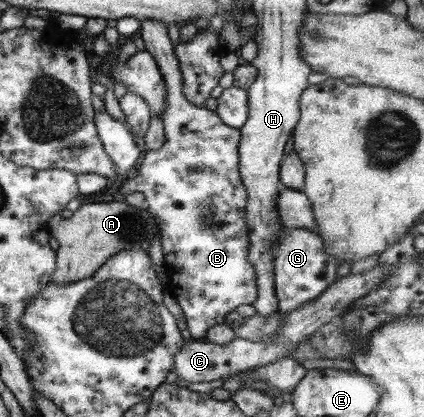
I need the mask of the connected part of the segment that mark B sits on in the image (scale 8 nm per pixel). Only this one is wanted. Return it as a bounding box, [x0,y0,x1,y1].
[116,19,258,340]

